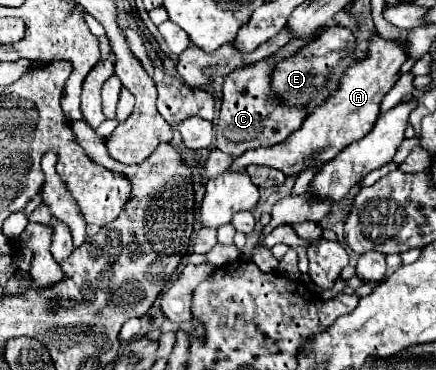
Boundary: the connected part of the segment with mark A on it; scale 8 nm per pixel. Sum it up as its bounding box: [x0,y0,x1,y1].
[229,33,409,177]

